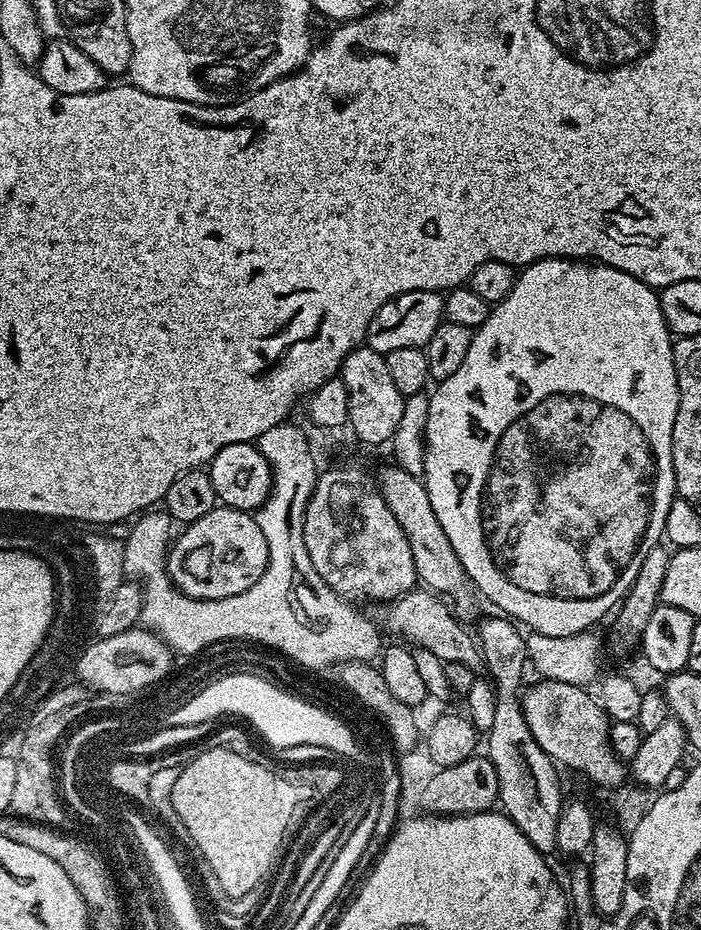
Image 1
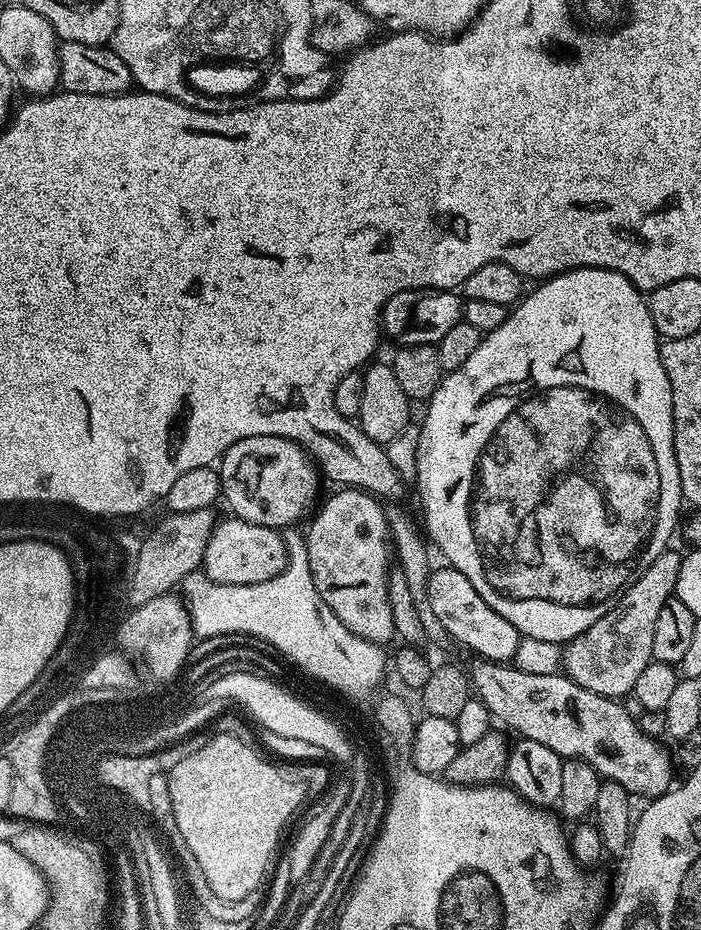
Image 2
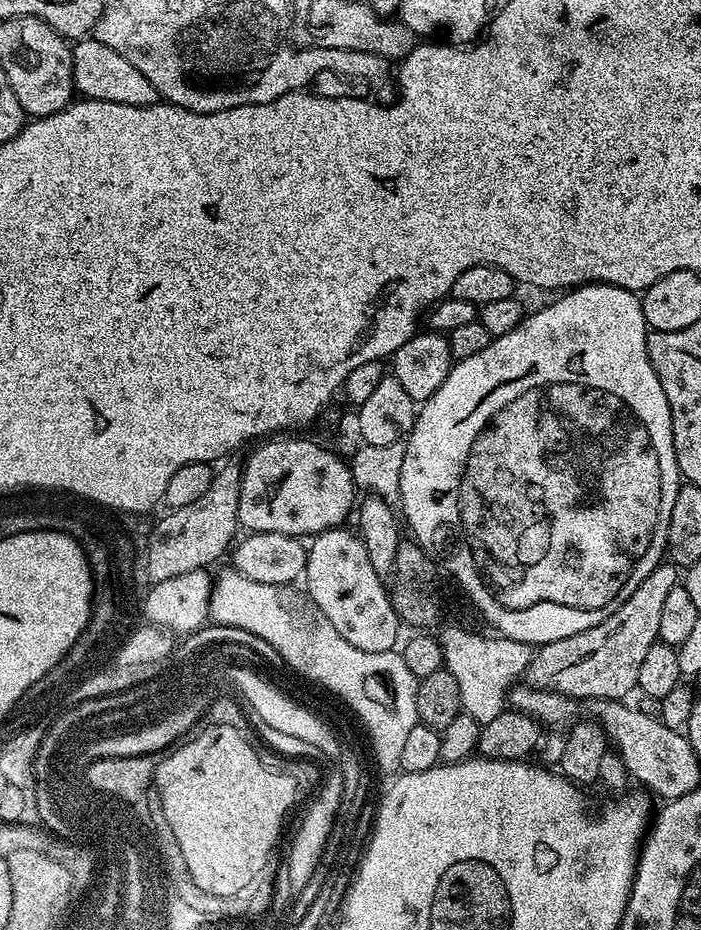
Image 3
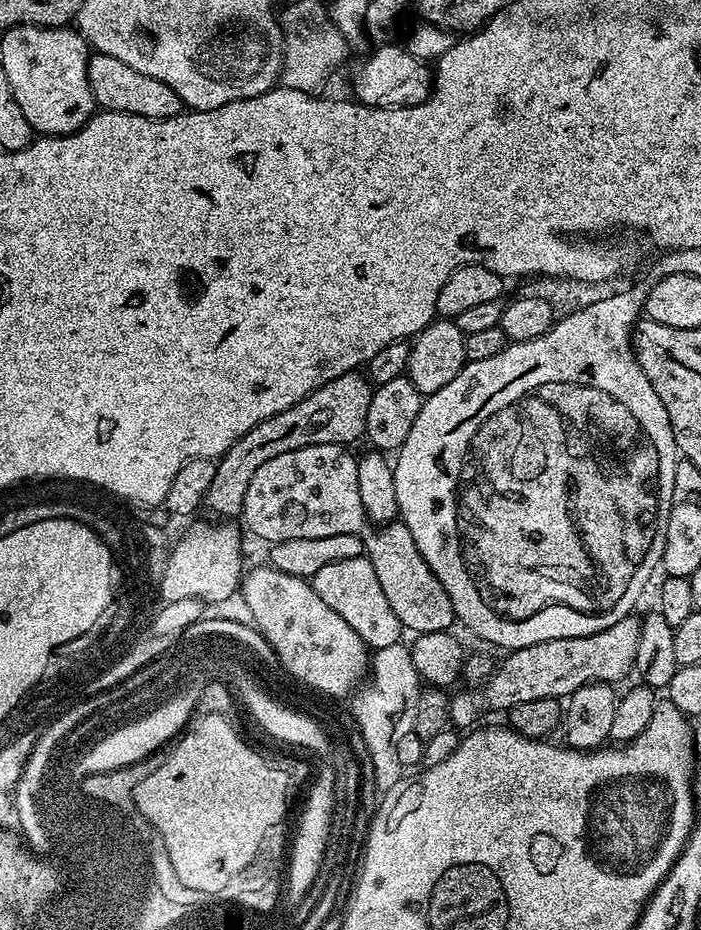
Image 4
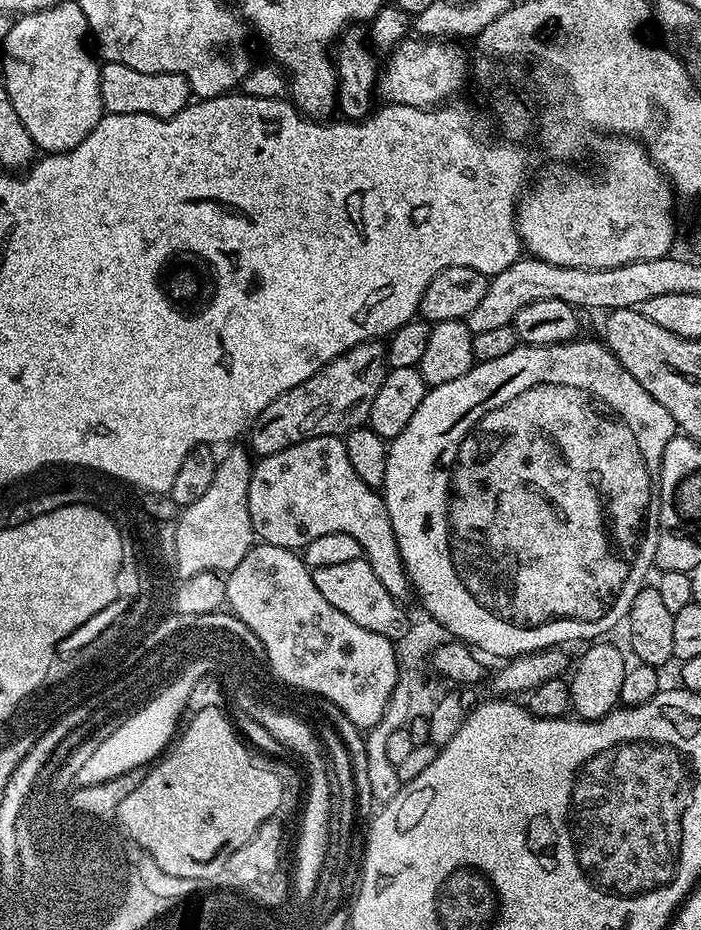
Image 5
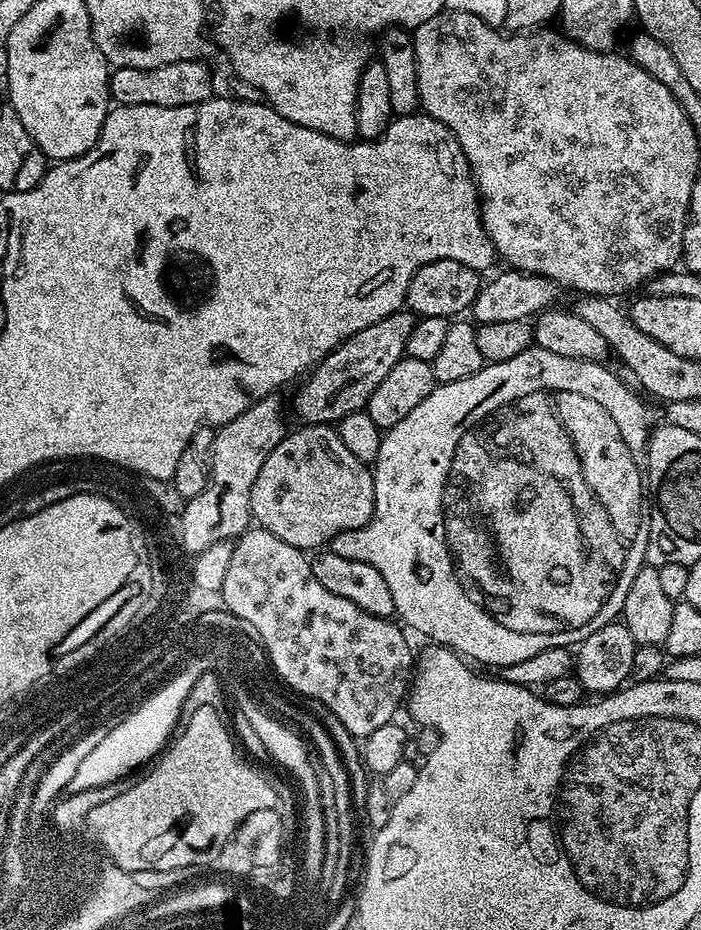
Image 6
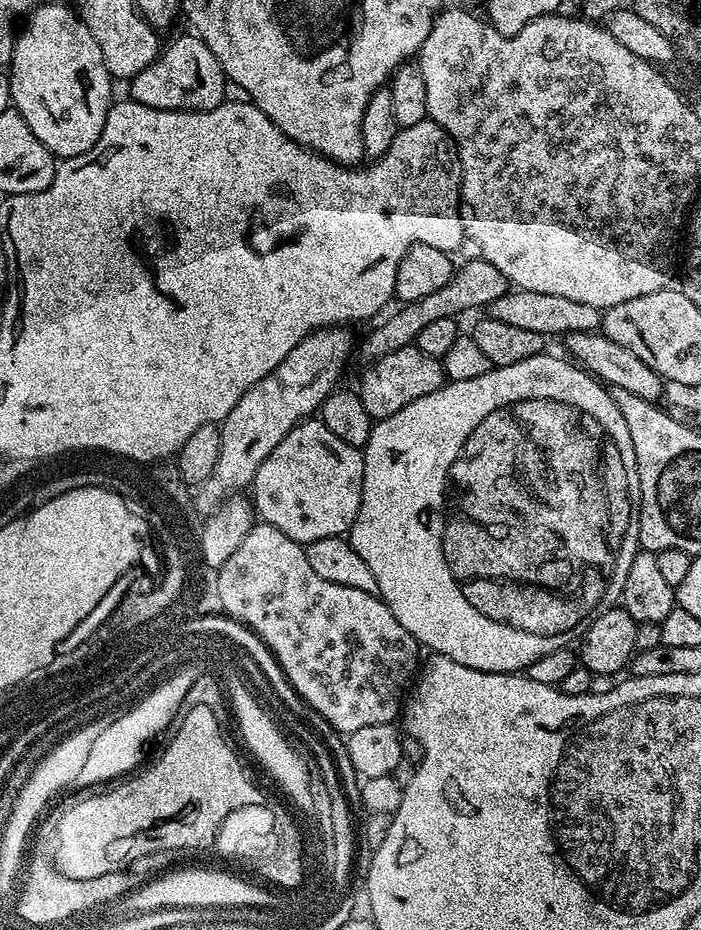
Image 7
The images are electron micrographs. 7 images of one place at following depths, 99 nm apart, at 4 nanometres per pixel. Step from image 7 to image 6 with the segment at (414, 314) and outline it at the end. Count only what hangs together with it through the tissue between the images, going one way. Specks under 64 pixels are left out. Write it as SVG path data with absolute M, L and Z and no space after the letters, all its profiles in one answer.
M407 310L395 312L382 318L382 322L374 322L370 326L366 326L366 330L358 330L349 340L343 340L334 351L329 352L307 373L306 379L303 381L305 384L297 390L296 397L292 400L292 408L296 411L297 418L300 419L299 423L304 426L309 424L335 426L346 414L365 411L370 394L374 394L378 382L382 382L382 378L386 378L386 374L390 374L390 370L394 370L396 363L404 359L406 338L410 336L410 330L414 330L416 322L417 317Z

